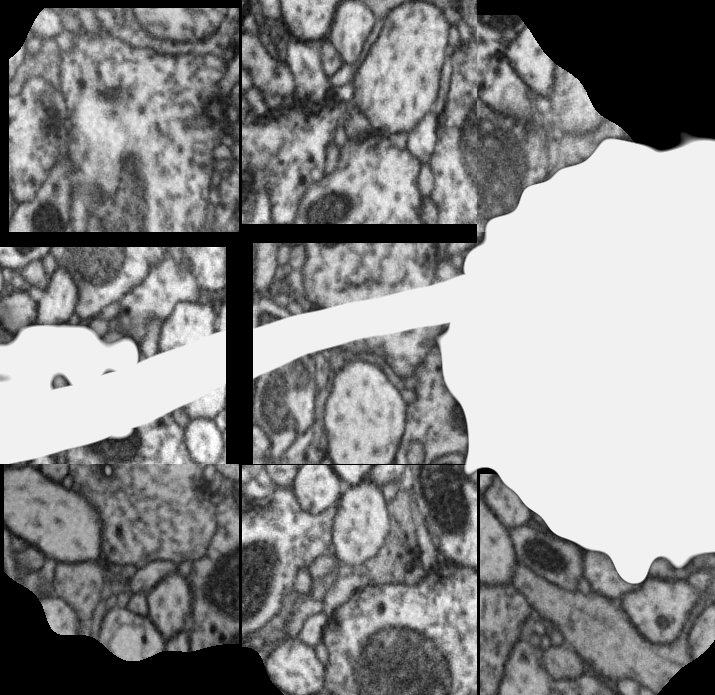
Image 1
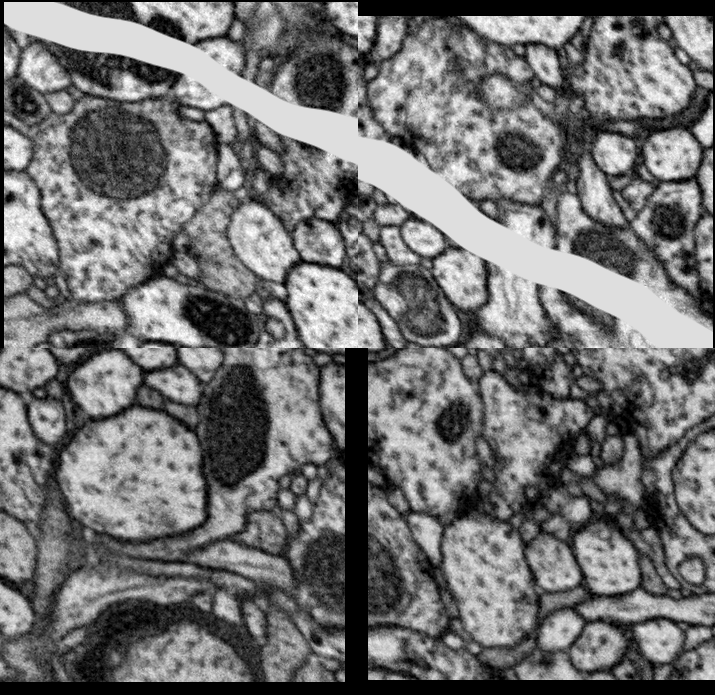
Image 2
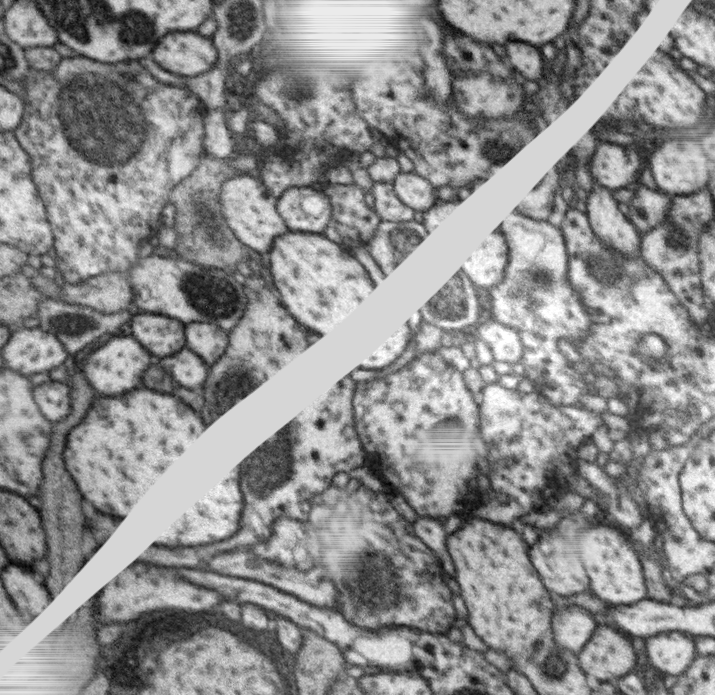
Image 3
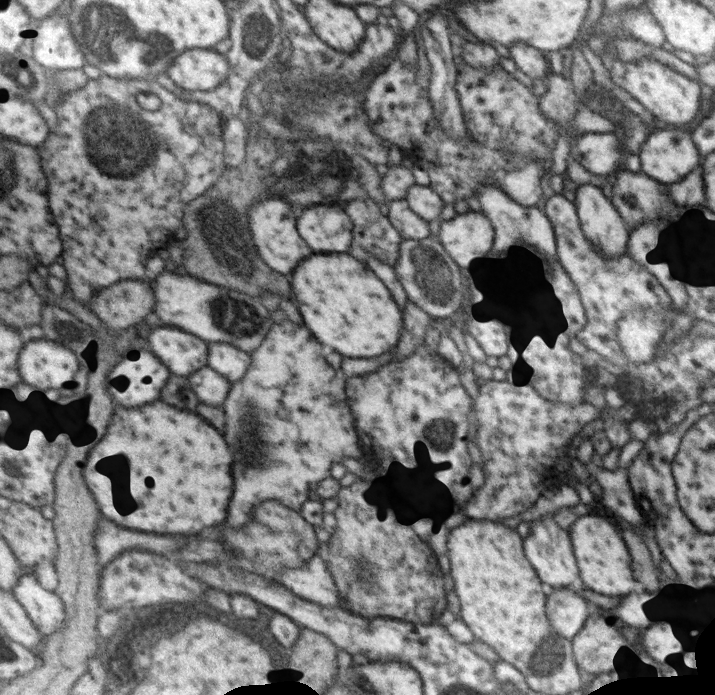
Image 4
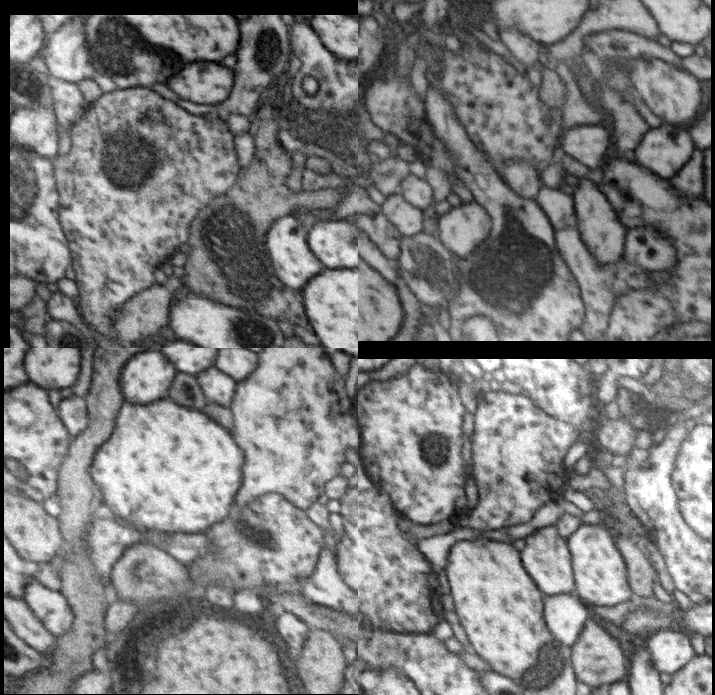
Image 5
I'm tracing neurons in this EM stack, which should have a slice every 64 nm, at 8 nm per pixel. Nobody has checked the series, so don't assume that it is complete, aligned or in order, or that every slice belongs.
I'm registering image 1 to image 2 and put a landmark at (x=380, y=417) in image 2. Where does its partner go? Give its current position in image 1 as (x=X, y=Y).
(x=400, y=275)

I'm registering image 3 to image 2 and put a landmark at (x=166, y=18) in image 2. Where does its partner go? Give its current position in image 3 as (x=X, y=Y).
(x=136, y=10)

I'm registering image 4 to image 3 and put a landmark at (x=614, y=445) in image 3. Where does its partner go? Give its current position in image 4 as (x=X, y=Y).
(x=606, y=437)

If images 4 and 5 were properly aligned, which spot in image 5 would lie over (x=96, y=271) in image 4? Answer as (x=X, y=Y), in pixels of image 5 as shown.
(x=105, y=285)

